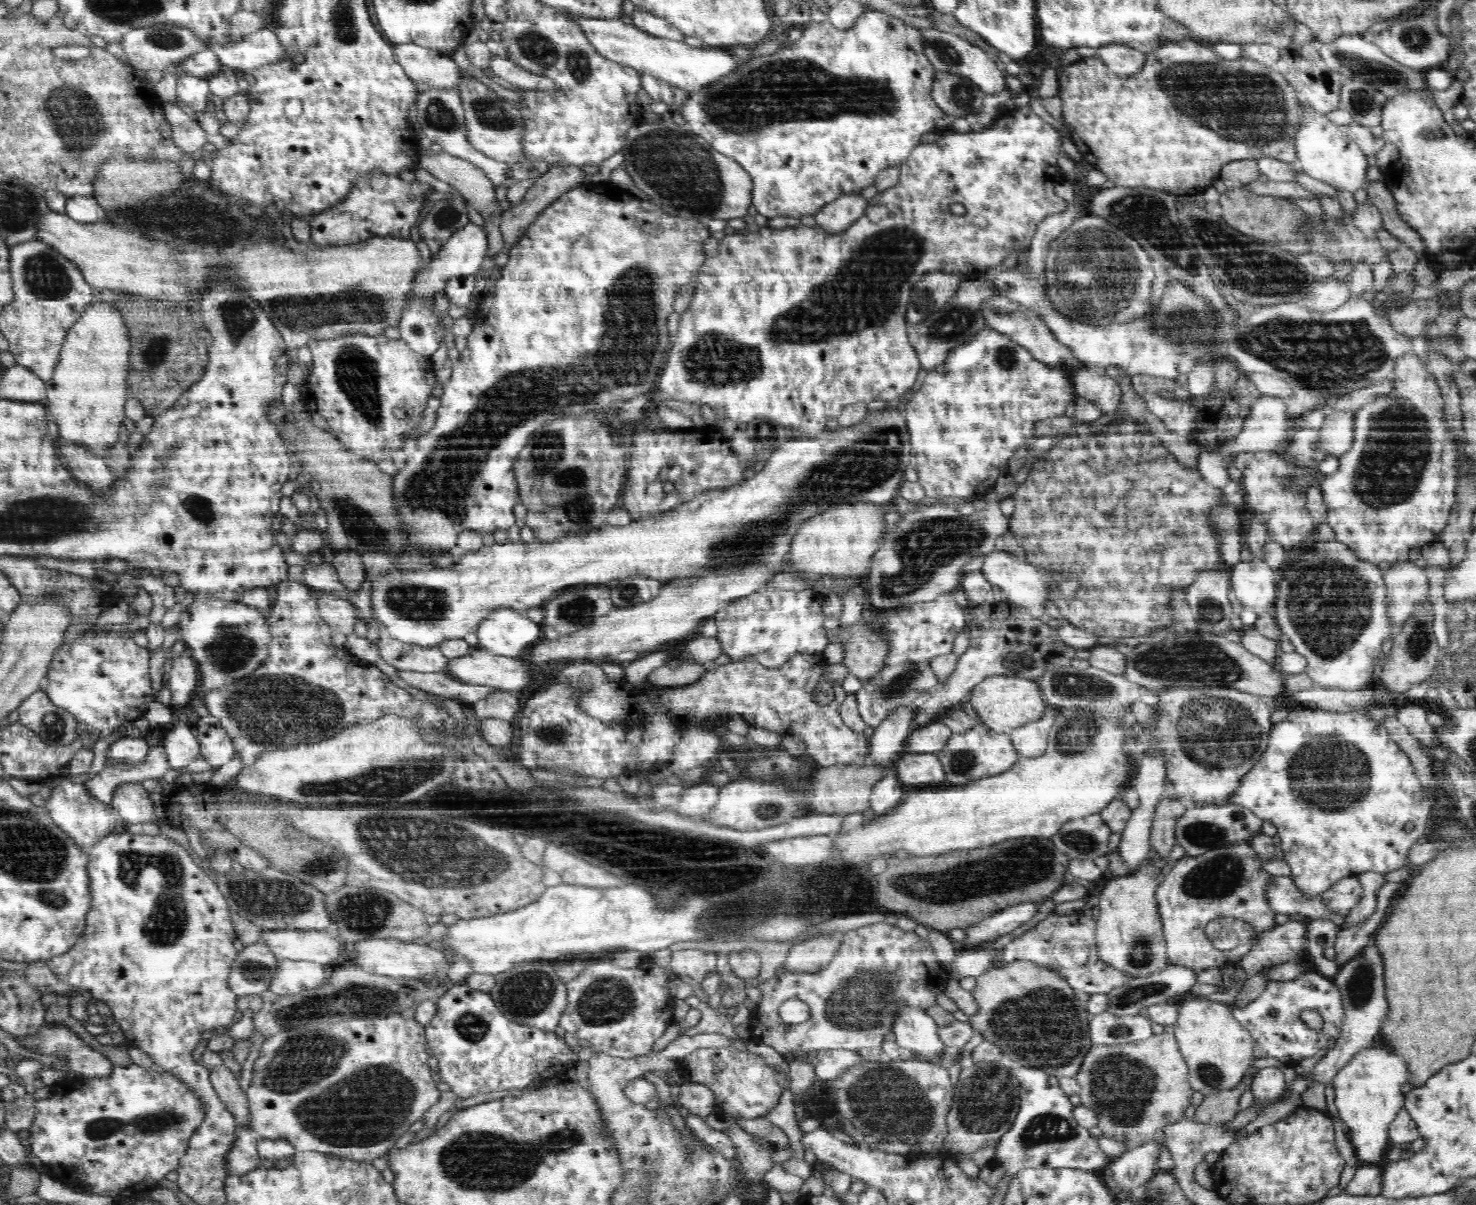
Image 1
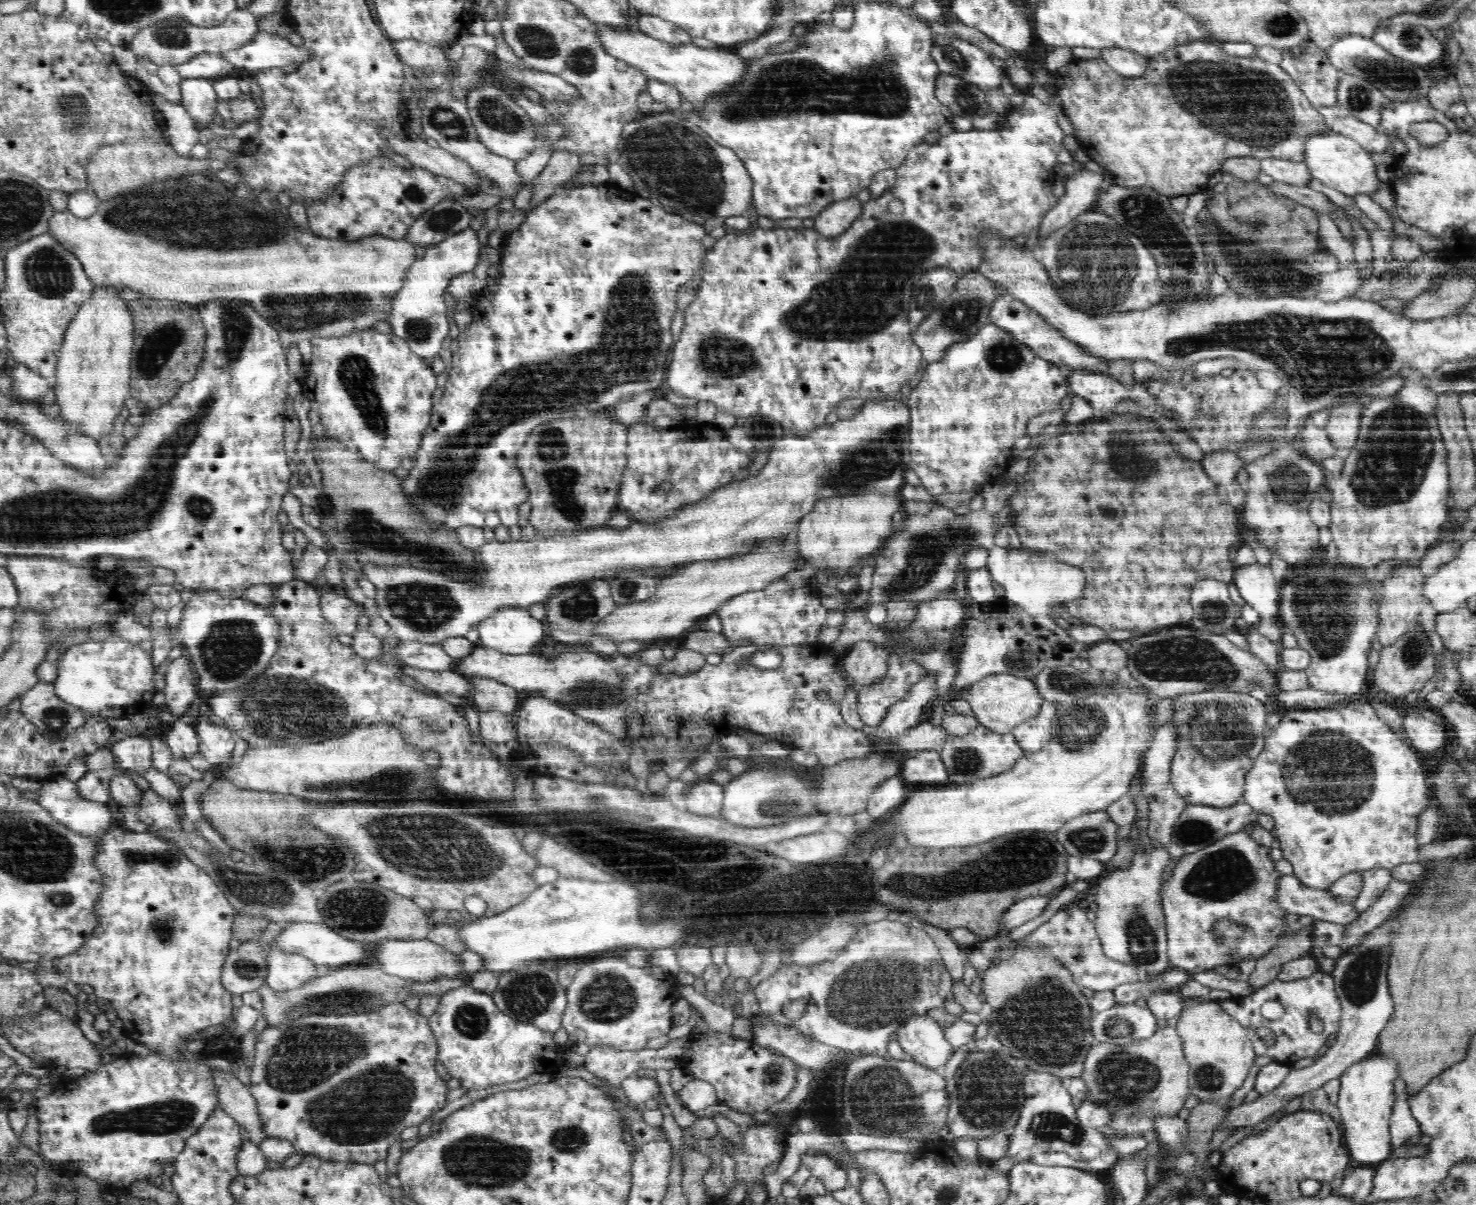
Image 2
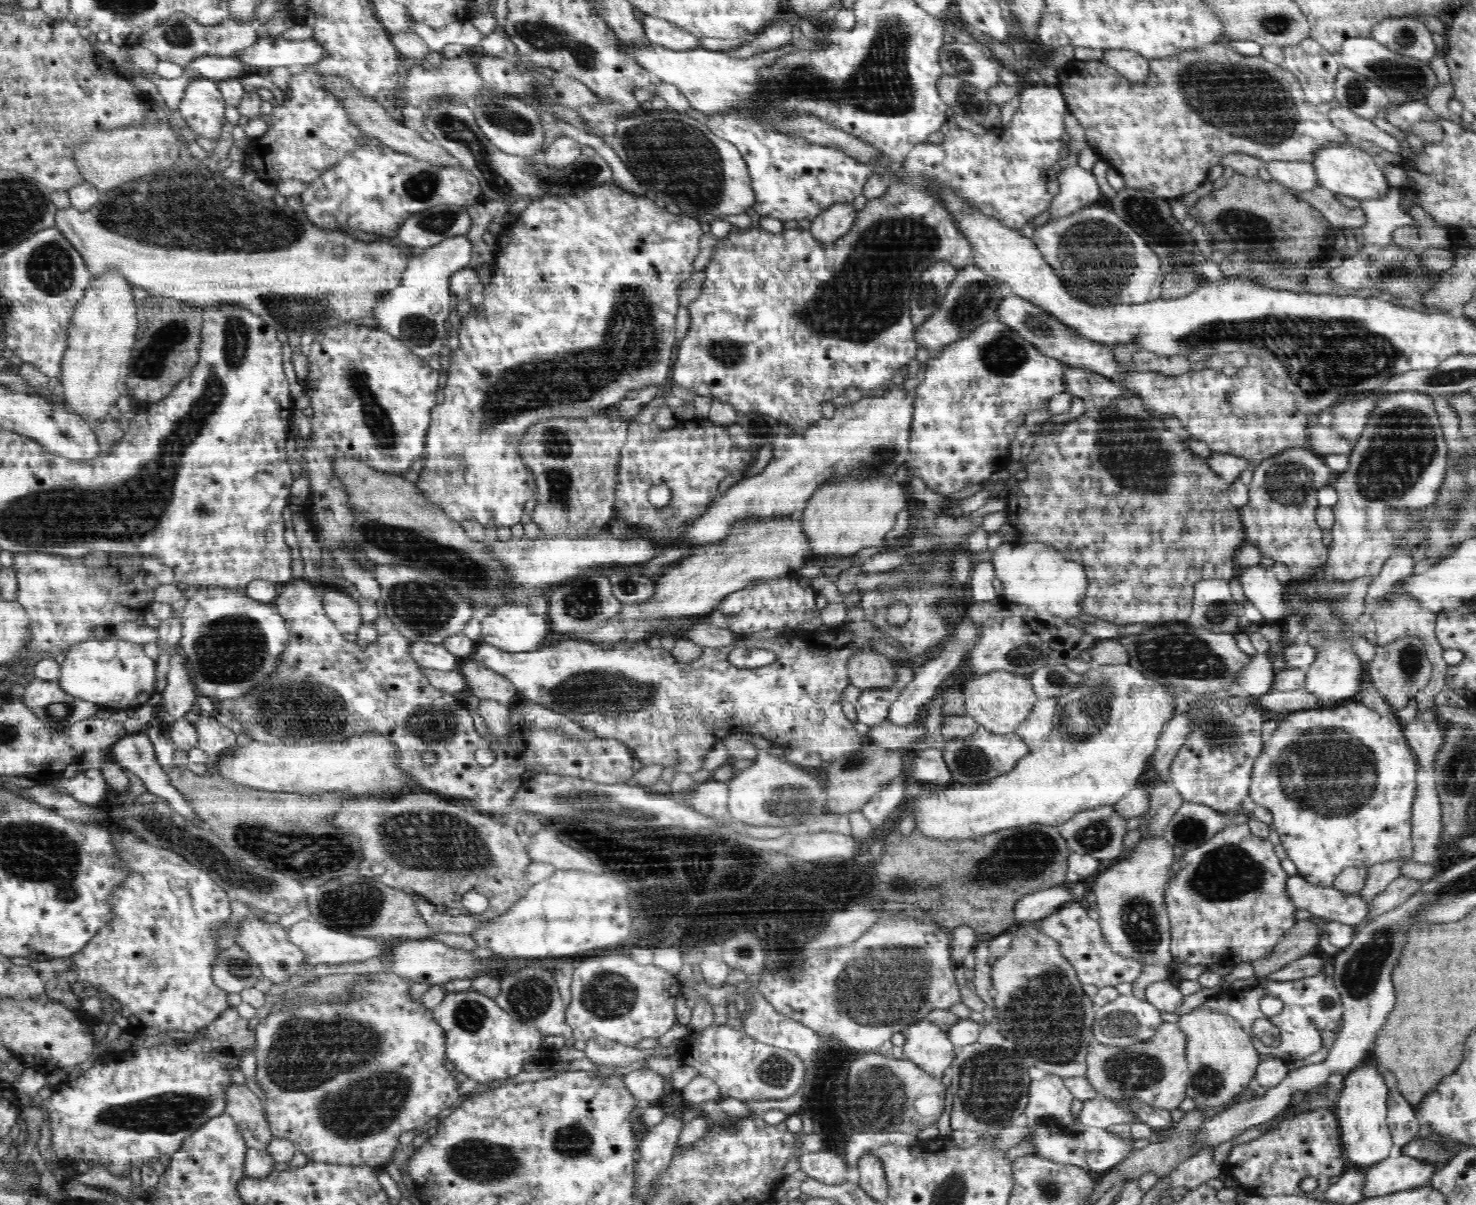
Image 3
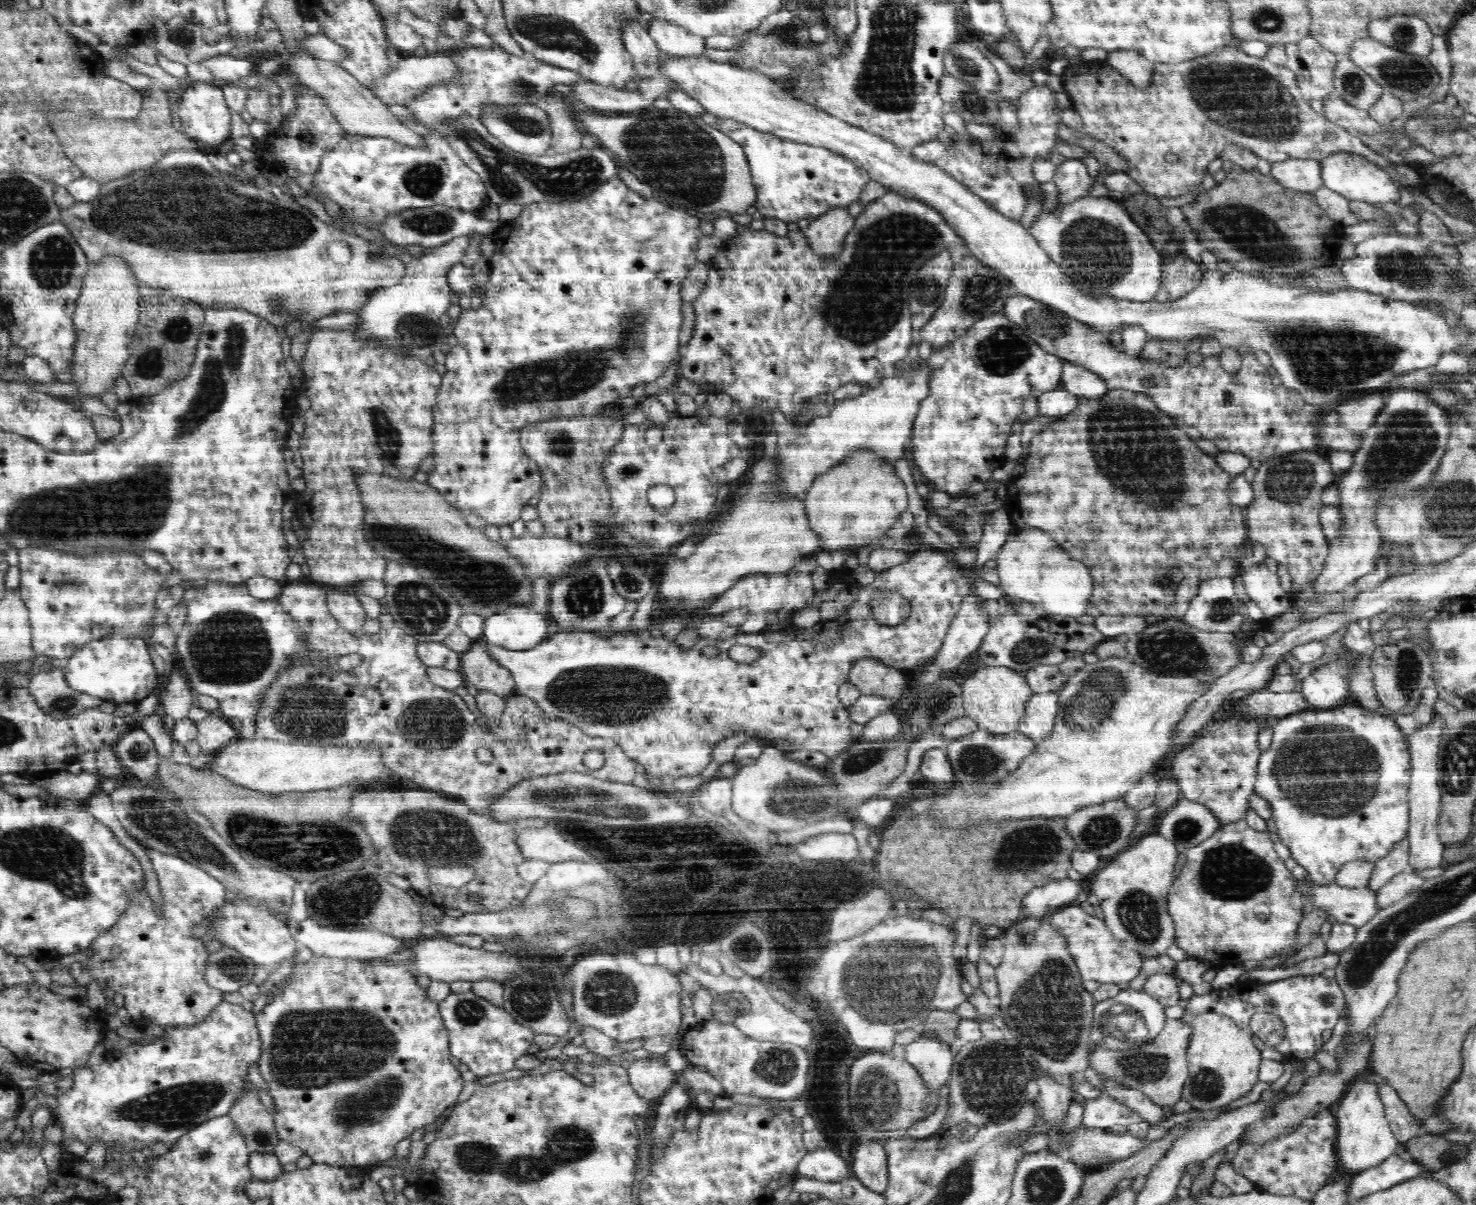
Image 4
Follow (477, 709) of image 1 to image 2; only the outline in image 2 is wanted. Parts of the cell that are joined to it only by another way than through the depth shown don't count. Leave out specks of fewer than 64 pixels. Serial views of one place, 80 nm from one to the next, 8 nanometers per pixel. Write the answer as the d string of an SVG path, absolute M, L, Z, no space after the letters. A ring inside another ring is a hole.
M470 678L474 687L473 702L479 713L497 710L511 714L519 706L518 694L514 688L491 678Z

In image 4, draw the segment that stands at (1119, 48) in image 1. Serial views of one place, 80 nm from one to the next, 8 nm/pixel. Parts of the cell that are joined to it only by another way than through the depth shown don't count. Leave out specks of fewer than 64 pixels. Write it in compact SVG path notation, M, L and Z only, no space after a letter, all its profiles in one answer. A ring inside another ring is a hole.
M1114 51L1108 53L1105 64L1125 76L1135 88L1148 88L1152 84L1154 64L1135 51Z

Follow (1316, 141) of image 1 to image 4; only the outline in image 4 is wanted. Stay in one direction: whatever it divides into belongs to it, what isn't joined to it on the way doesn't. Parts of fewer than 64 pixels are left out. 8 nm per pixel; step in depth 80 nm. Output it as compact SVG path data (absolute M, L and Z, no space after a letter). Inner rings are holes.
M1335 152L1325 156L1320 162L1323 186L1342 194L1349 200L1363 200L1370 204L1397 202L1401 187L1394 183L1389 172L1366 161L1360 155L1348 152Z

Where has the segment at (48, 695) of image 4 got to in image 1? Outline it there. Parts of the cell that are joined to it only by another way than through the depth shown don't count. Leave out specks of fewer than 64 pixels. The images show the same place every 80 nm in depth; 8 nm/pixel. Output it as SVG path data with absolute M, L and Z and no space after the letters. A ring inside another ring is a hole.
M45 689L27 696L17 710L19 723L47 745L66 746L77 738L76 719L65 708L53 704Z

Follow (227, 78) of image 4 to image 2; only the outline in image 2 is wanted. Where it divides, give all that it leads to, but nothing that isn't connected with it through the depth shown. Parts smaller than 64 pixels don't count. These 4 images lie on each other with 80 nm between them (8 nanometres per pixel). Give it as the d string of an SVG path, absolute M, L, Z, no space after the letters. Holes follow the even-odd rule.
M204 52L194 56L184 64L176 65L180 77L213 79L228 77L236 69L232 63L226 61L221 55Z

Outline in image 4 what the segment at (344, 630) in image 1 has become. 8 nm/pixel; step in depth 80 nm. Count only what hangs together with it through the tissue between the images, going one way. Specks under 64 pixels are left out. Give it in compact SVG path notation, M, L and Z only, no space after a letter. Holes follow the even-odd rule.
M335 588L327 591L327 607L329 613L348 632L361 629L367 619L362 603L355 597L353 590Z

